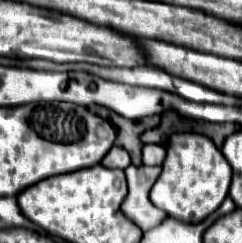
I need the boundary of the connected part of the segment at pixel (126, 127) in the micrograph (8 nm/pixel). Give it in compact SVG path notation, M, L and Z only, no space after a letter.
M135 122L121 124L121 128L117 130L117 144L131 154L135 166L141 164L141 148L143 148L143 144L139 142L139 134L143 130L145 128L141 124L135 124Z

